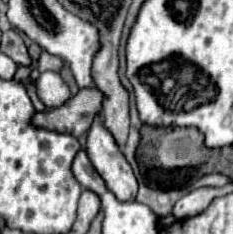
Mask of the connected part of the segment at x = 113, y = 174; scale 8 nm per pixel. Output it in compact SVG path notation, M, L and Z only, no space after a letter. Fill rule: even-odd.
M95 117L87 133L87 155L97 169L97 173L105 179L107 187L115 193L119 201L131 201L137 195L137 179L131 165L125 161L111 133L103 127L101 117Z

